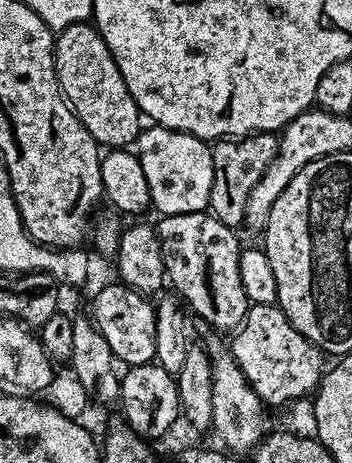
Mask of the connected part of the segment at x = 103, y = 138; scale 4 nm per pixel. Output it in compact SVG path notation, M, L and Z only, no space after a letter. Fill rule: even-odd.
M80 21L60 30L53 43L53 62L61 94L98 146L109 149L132 146L143 128L143 114L131 91L127 91L127 83L123 83L123 75L96 25Z

